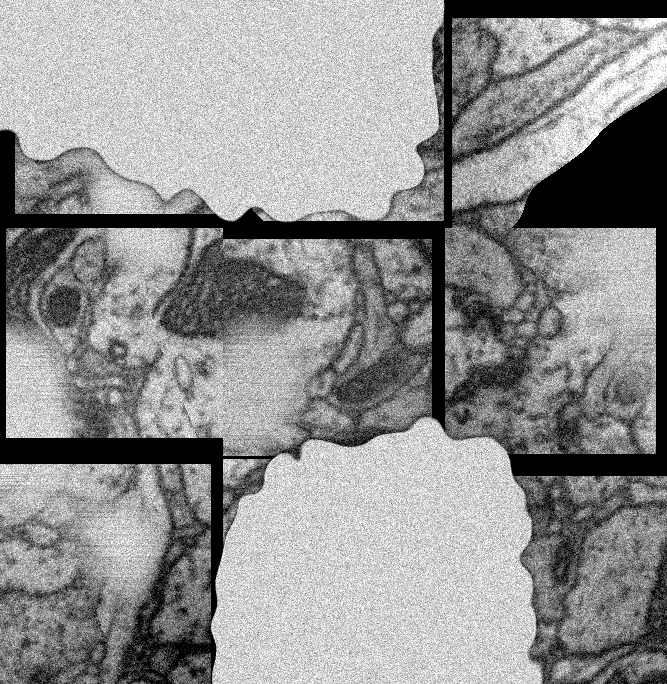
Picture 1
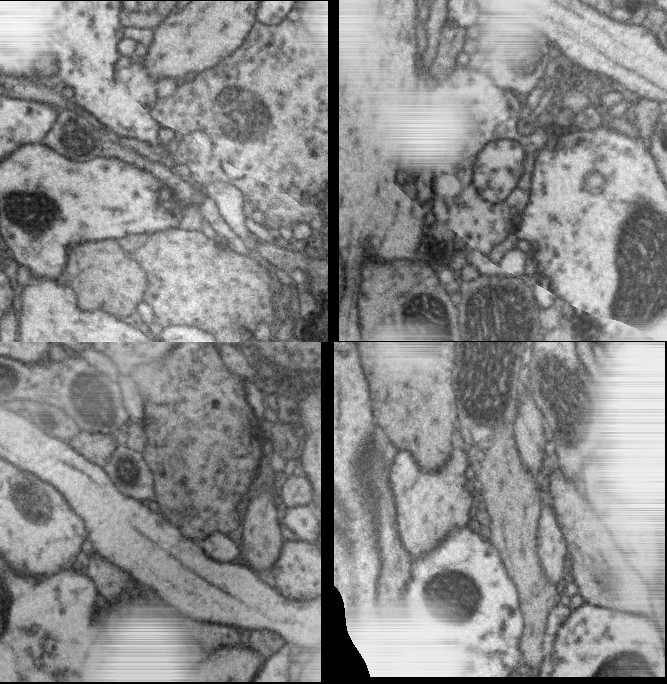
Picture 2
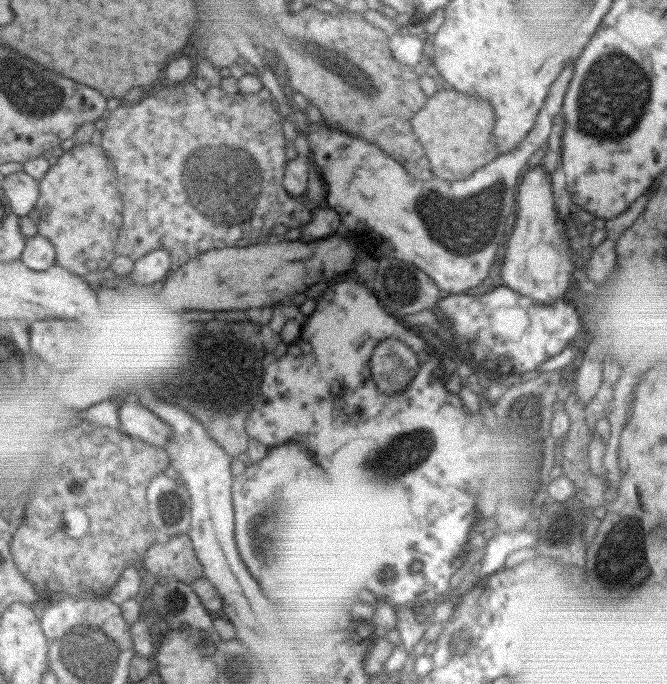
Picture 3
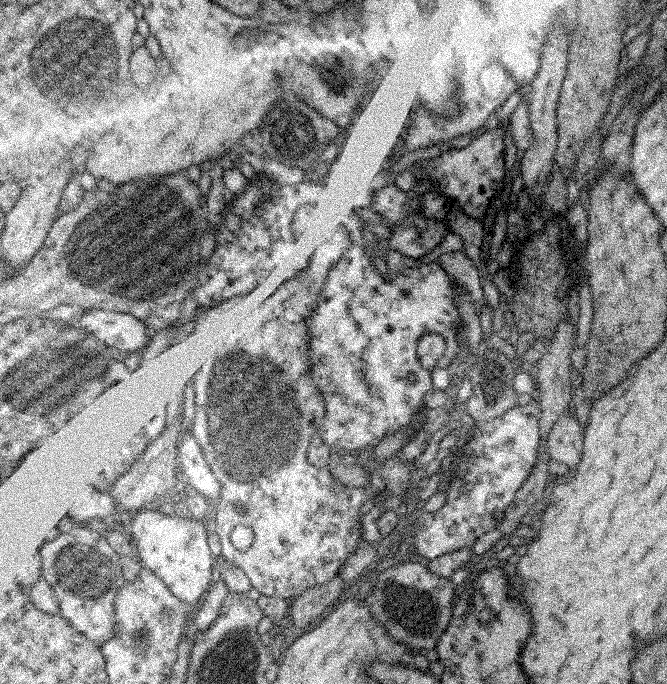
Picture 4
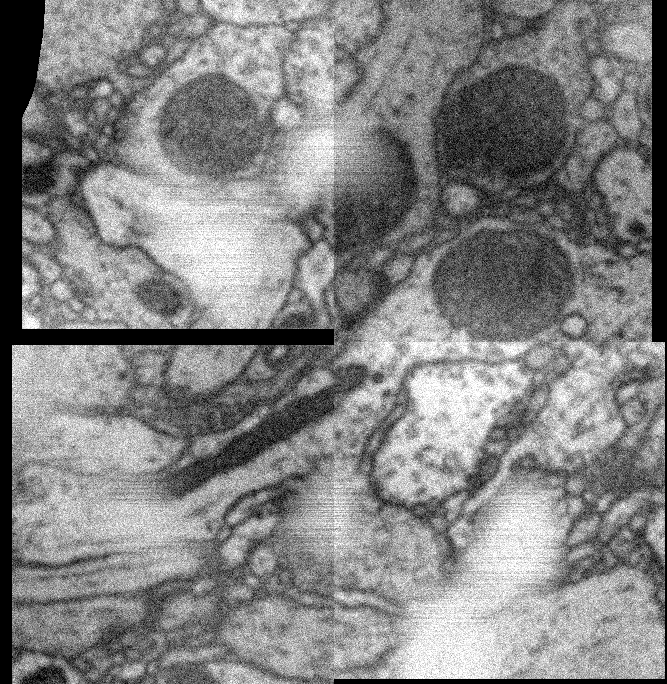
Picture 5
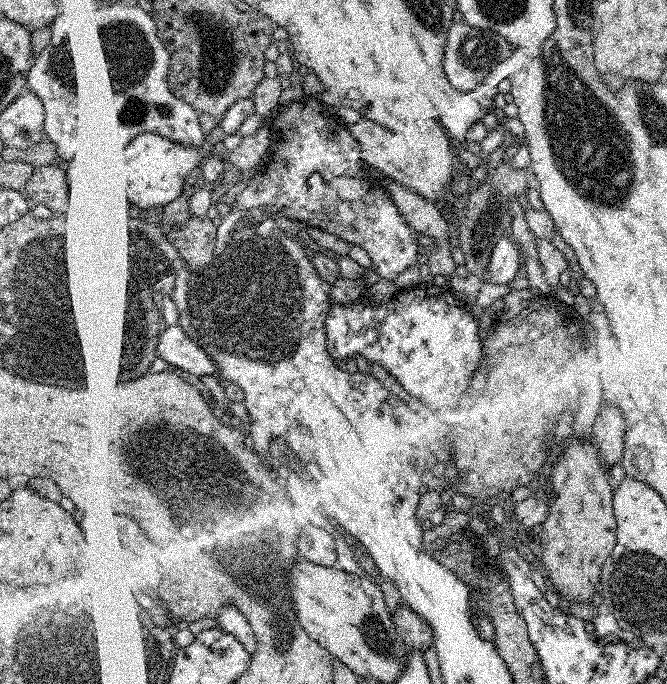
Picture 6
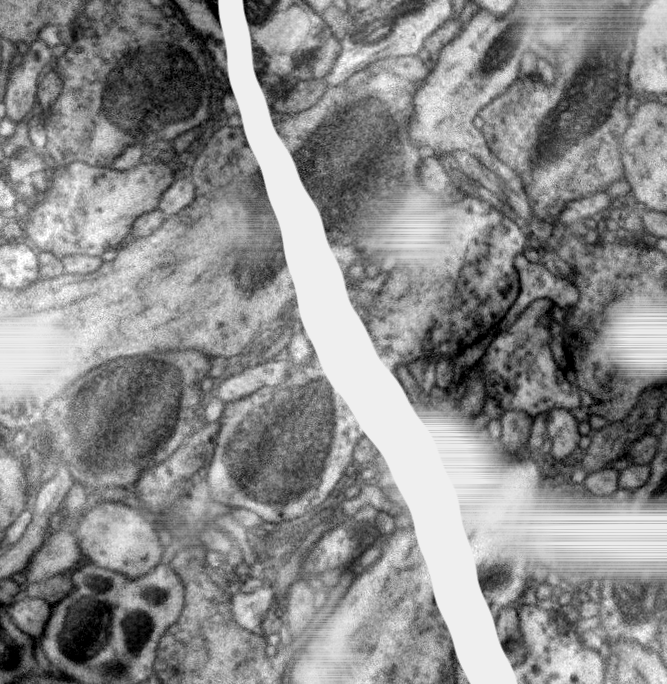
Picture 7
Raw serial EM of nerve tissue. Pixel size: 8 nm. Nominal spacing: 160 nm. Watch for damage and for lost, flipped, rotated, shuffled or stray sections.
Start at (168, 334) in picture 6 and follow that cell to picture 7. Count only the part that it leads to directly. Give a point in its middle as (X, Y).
(241, 385)

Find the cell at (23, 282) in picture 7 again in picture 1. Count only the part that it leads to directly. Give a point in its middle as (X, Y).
(101, 470)

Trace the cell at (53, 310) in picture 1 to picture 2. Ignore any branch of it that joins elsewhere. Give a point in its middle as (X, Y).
(57, 422)

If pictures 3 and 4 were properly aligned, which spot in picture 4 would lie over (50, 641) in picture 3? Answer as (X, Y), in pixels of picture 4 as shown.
(48, 577)

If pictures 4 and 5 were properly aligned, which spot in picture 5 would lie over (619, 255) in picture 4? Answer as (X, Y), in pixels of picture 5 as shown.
(345, 630)

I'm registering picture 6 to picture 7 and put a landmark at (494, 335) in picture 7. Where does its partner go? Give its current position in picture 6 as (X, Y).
(421, 382)

